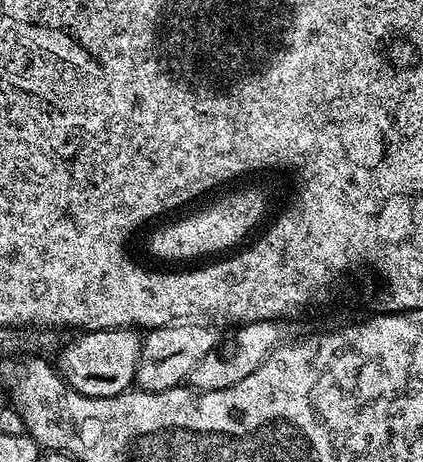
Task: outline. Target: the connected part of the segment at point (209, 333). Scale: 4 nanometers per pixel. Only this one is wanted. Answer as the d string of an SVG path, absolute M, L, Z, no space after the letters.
M179 322L164 328L151 328L142 336L142 353L136 366L134 379L144 392L163 392L177 388L209 352L219 346L218 336L206 322Z

